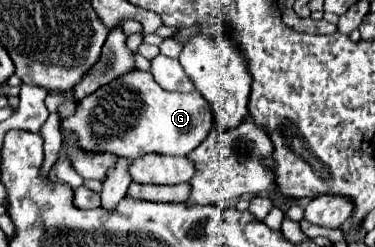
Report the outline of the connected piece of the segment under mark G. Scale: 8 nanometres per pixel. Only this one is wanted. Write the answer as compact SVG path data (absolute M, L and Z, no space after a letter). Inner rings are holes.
M131 71L93 95L77 103L75 115L61 119L61 135L75 135L75 143L83 151L91 153L113 153L117 157L127 157L129 161L143 157L147 153L159 155L187 155L209 135L213 127L213 113L199 91L177 93L163 91L151 73ZM121 129L119 135L109 135L107 131Z

